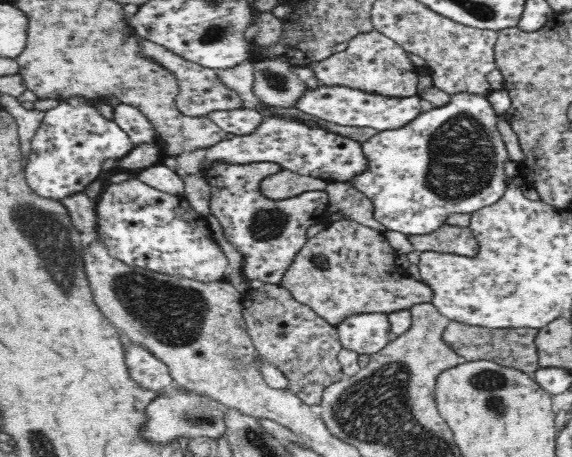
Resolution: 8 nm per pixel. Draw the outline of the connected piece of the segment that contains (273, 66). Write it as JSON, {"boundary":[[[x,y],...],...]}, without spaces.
{"boundary":[[[273,55],[254,59],[254,95],[264,104],[291,108],[307,88],[289,63]]]}

